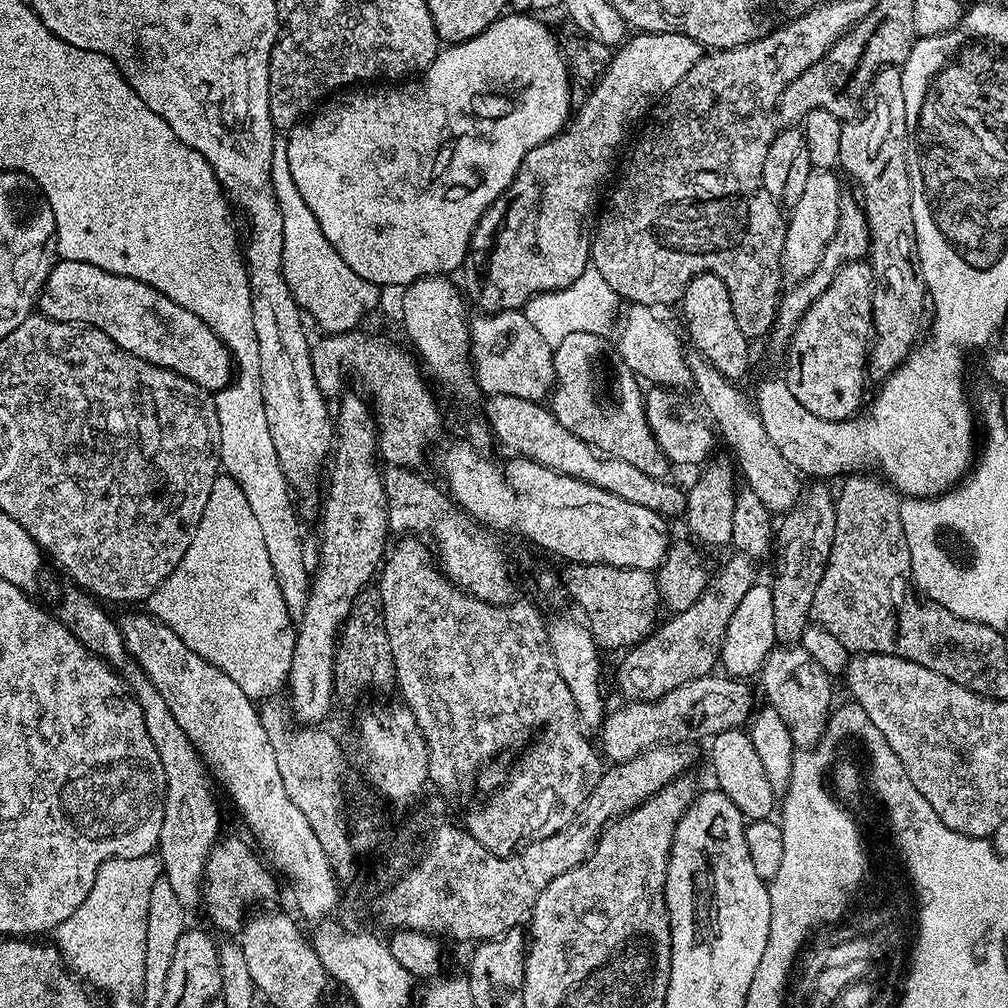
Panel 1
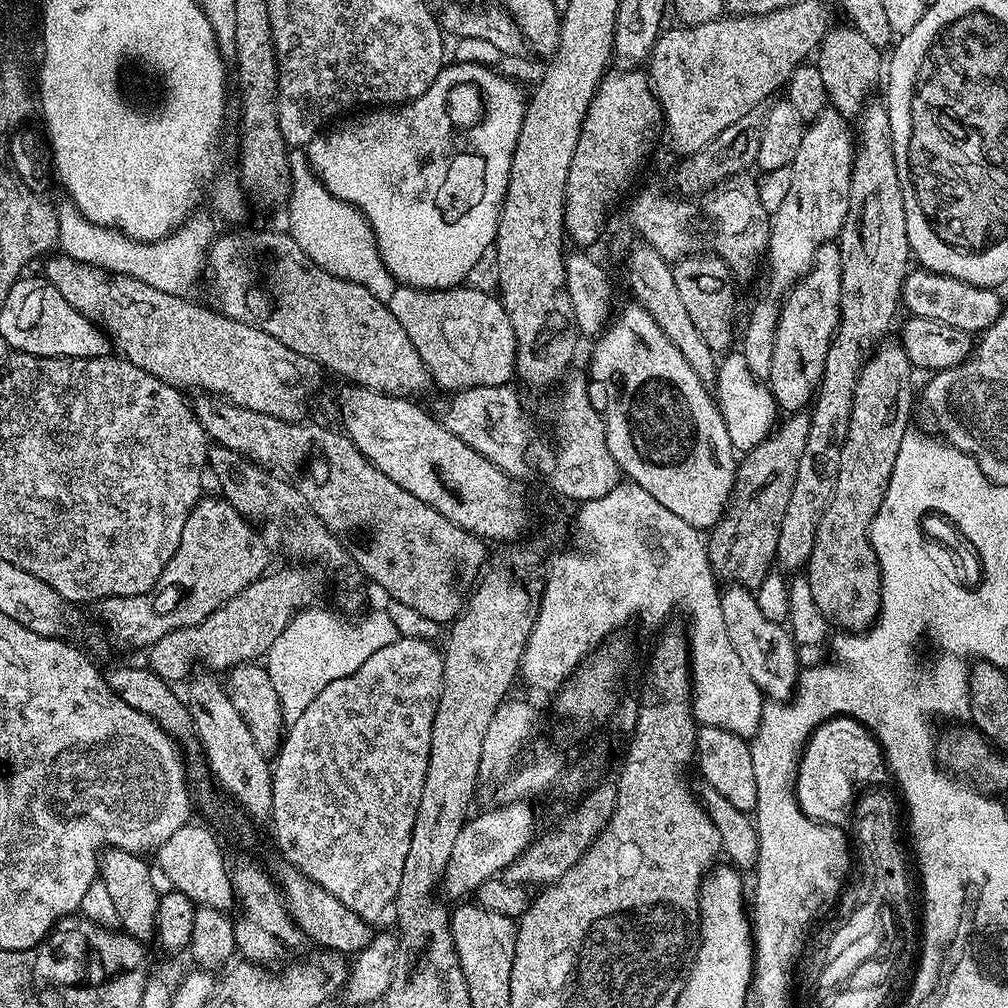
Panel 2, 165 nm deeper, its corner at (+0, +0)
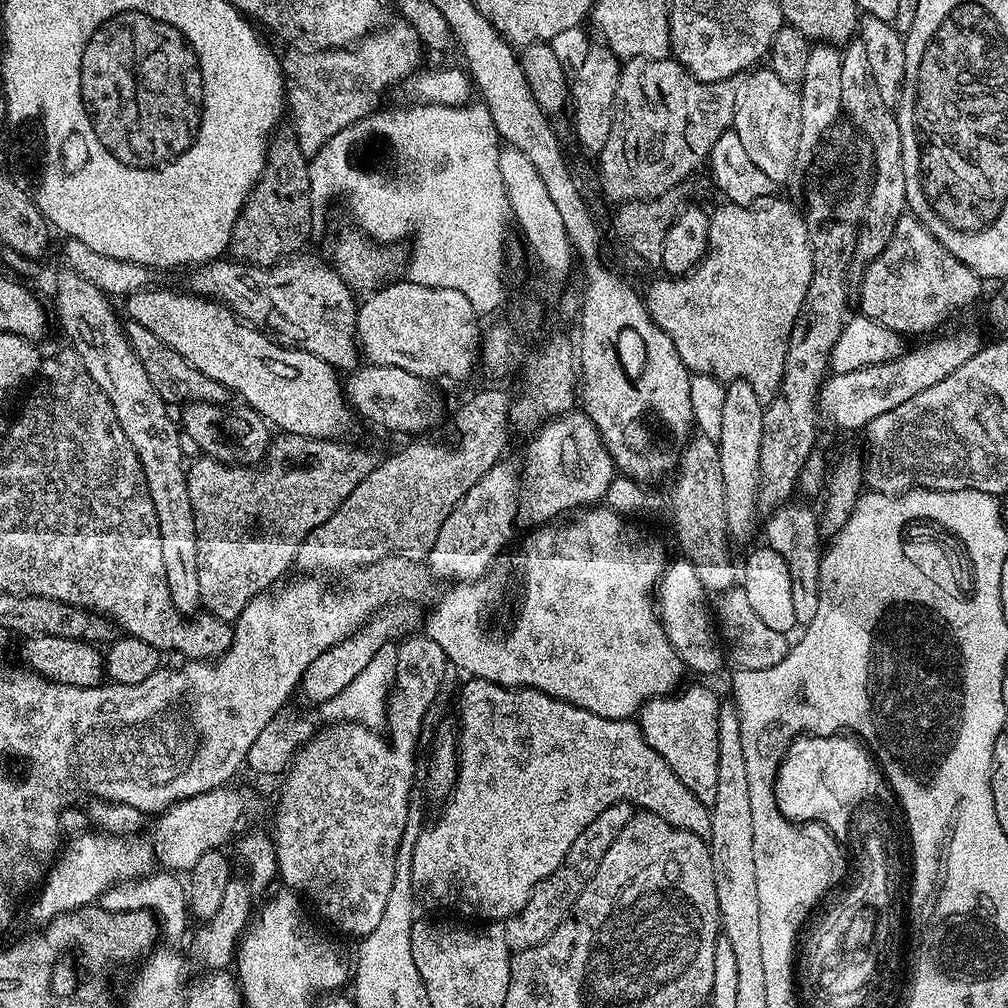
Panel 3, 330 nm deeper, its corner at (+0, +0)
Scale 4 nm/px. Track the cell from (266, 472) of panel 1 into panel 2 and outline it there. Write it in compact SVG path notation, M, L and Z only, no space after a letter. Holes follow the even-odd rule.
M316 607L301 608L286 630L274 638L274 646L270 646L266 657L270 682L274 682L274 694L278 694L282 718L288 726L302 718L306 706L310 706L310 702L330 686L330 682L354 674L354 670L358 670L374 650L382 650L384 644L394 642L402 635L388 612L376 612L361 624L351 624L340 616L331 616L324 608Z

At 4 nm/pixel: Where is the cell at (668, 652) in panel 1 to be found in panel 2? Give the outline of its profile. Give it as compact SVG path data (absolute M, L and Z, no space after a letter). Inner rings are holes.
M807 411L789 415L777 423L767 440L743 453L737 463L732 498L720 521L712 525L706 536L708 561L721 581L728 580L724 582L754 590L773 571L782 514L786 514L786 505L790 503L790 490L794 490L798 462L802 450L806 450L809 434Z

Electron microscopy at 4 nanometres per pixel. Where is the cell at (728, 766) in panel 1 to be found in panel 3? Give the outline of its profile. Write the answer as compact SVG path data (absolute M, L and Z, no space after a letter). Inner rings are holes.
M700 684L687 688L649 700L638 713L638 723L644 741L666 758L686 790L698 802L711 806L718 798L718 716L722 700Z

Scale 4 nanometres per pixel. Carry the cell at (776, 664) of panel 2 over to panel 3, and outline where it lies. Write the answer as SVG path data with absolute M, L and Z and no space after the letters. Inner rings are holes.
M699 434L689 439L680 453L680 462L674 473L672 484L672 520L676 523L676 540L680 543L683 559L689 560L702 578L702 586L709 594L719 594L737 587L742 580L742 572L732 561L728 549L730 537L726 522L726 502L724 501L724 479L722 462L717 441Z

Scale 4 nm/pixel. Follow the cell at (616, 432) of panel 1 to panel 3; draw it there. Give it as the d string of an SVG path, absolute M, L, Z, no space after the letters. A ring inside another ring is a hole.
M389 364L357 366L347 376L343 381L344 394L353 413L380 428L389 428L392 432L428 434L431 428L438 427L444 420L444 404L431 379L410 374L410 370L398 370L398 366Z

